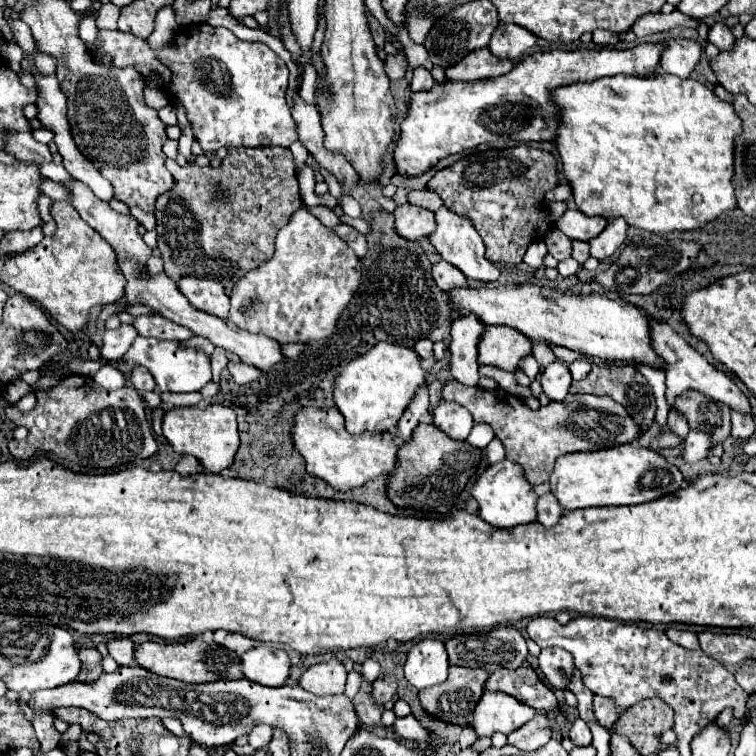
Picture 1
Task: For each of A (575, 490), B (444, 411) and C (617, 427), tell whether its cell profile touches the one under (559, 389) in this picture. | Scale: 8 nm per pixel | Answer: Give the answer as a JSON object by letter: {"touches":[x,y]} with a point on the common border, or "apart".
{"A":"apart","B":"apart","C":{"touches":[560,400]}}

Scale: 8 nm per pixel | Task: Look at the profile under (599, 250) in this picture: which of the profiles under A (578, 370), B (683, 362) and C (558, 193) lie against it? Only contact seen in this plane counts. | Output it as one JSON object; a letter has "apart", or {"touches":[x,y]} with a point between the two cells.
{"A":"apart","B":"apart","C":"apart"}

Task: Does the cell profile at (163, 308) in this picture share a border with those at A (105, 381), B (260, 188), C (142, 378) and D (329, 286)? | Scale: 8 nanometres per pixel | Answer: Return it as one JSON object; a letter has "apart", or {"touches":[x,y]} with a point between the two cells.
{"A":"apart","B":{"touches":[169,276]},"C":"apart","D":{"touches":[253,332]}}

